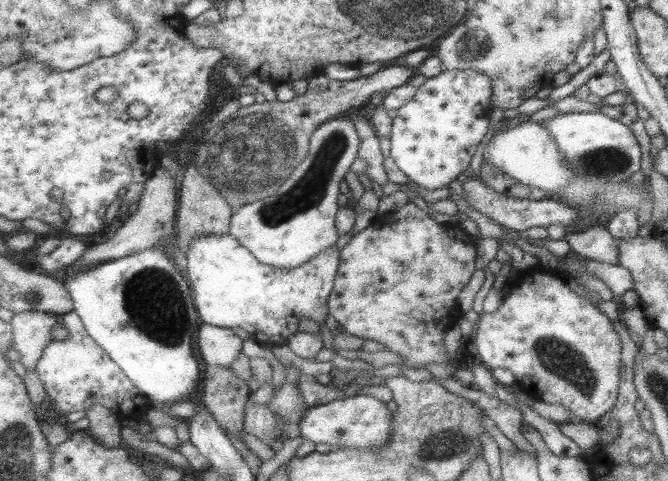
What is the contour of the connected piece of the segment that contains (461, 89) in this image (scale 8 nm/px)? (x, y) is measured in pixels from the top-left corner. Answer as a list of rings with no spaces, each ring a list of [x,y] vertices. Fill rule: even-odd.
[[[456,69],[428,78],[393,118],[389,139],[395,164],[410,181],[431,191],[459,179],[488,132],[493,111],[491,96],[491,80],[472,69]]]

